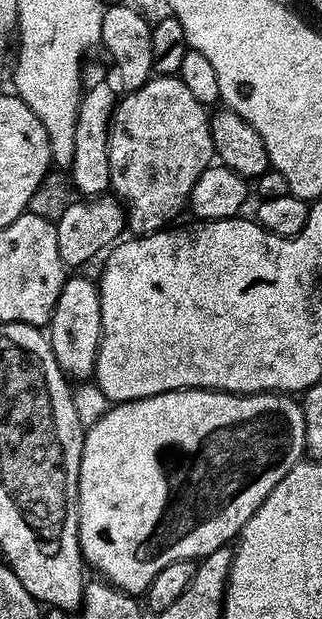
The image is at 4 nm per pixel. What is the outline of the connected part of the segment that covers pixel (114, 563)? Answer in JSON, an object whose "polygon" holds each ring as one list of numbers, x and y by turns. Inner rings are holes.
{"polygon":[[165,391,152,397,144,397,127,403,110,406,90,427,85,428,80,457,80,477,78,478,78,544,87,568,95,567,97,574,112,586,135,597,147,594,160,569,172,565,172,561,193,559,201,561,216,549,227,546,239,538,242,526,264,505,268,493,284,481,284,477,303,458,306,449,306,422,301,402,286,393,263,393,261,395,234,395,231,391]]}

